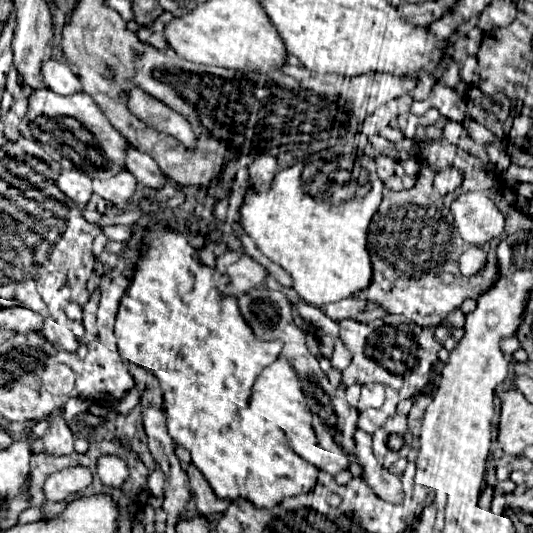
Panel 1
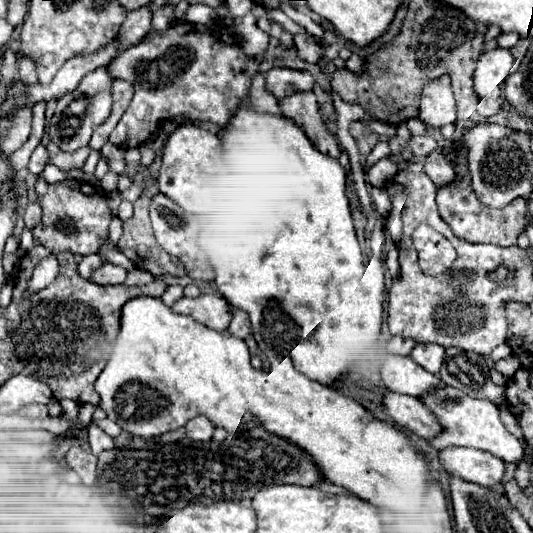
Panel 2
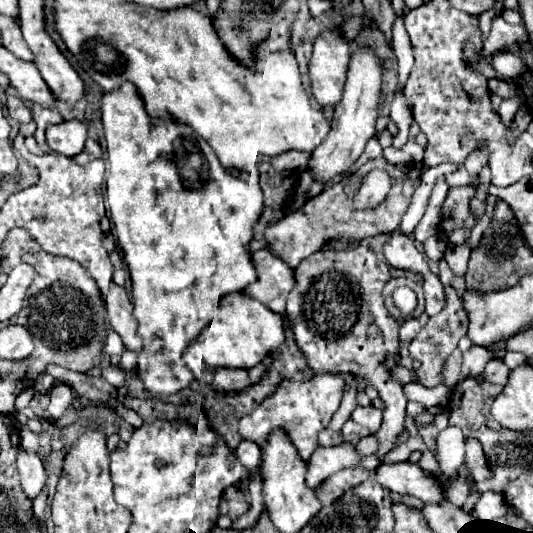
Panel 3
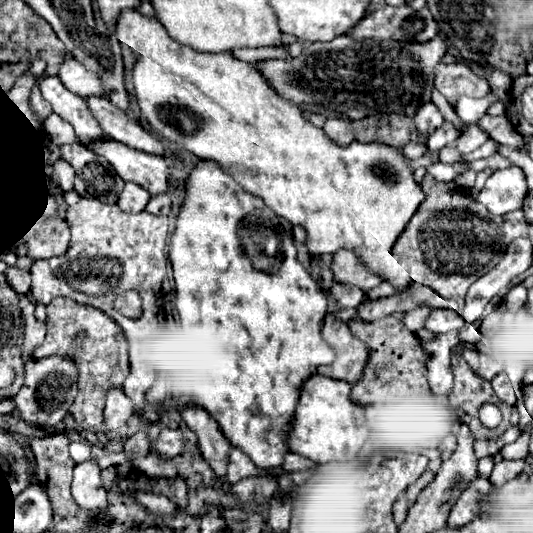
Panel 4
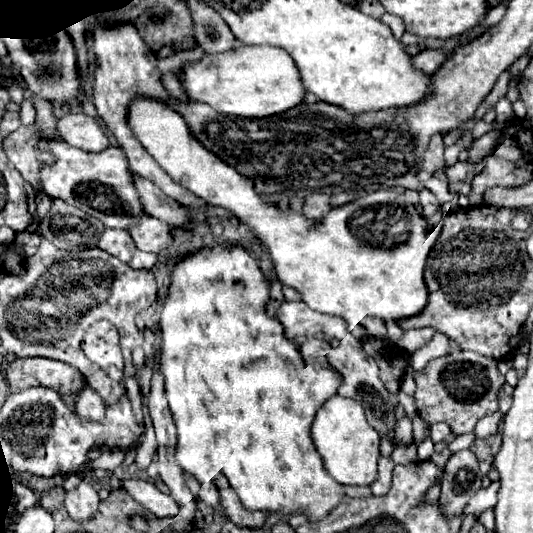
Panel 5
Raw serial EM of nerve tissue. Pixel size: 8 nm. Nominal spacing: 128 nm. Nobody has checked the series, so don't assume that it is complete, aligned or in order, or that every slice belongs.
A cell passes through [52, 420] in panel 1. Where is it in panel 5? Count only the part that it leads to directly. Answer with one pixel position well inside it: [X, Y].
[82, 503]

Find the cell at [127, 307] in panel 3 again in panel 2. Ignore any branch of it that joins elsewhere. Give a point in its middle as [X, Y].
[300, 105]

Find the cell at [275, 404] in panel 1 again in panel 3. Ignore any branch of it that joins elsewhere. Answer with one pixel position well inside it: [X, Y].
[237, 331]

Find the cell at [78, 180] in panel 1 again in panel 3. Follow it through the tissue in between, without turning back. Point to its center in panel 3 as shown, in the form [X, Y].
[70, 138]

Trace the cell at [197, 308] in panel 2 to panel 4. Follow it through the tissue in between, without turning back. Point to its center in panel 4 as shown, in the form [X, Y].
[346, 270]

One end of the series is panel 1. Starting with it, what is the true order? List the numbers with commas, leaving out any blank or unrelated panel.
1, 5, 2, 4, 3

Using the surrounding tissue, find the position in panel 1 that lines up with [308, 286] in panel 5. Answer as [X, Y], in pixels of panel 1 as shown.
[260, 233]

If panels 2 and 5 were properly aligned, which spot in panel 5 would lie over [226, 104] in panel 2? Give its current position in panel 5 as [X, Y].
[307, 500]

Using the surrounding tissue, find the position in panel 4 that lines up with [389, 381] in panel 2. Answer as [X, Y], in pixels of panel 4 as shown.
[178, 179]

